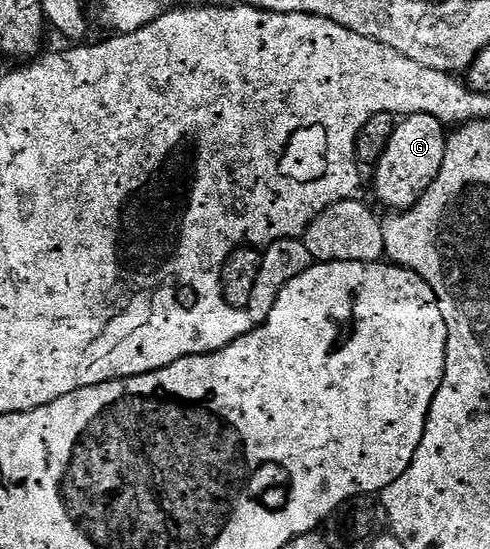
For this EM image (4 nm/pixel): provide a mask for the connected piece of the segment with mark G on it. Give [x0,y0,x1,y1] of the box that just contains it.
[375,114,449,212]

